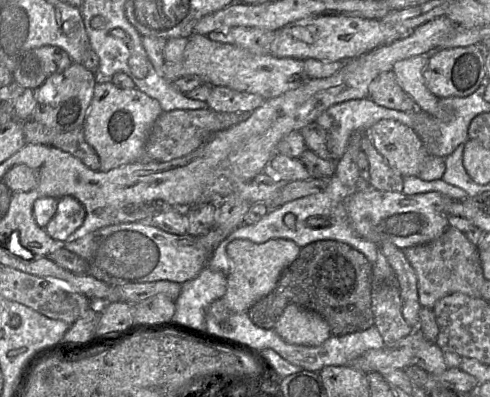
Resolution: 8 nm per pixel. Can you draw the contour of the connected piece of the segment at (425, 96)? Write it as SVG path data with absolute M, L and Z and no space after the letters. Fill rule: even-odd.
M431 53L412 56L396 62L392 71L399 85L411 96L419 108L442 122L451 122L456 115L453 110L442 107L439 98L426 87L423 70Z

